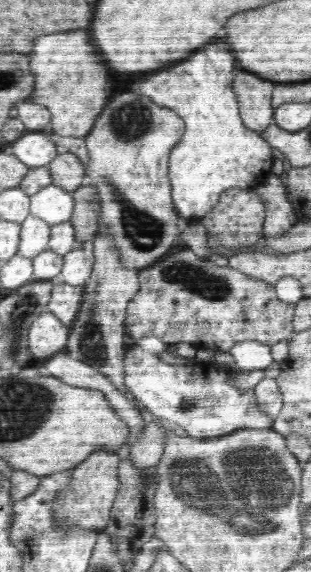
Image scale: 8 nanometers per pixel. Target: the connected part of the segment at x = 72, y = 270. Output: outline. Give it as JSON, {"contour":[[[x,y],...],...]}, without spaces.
{"contour":[[[86,241],[74,250],[63,255],[64,267],[54,282],[64,282],[68,285],[85,285],[91,276],[95,257],[93,254],[93,241]]]}

